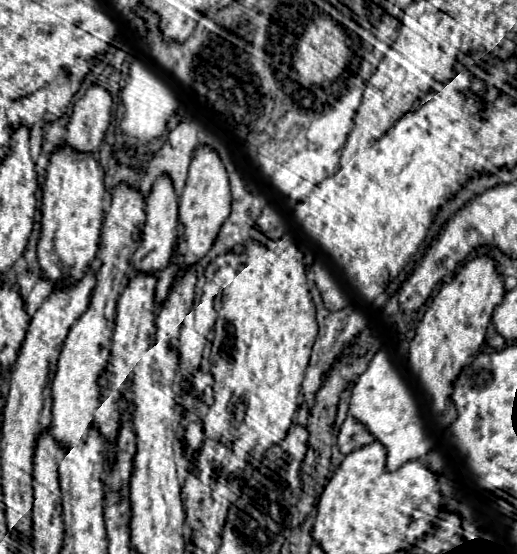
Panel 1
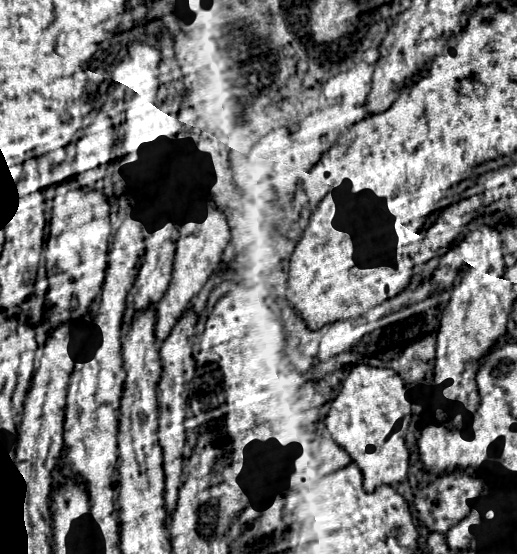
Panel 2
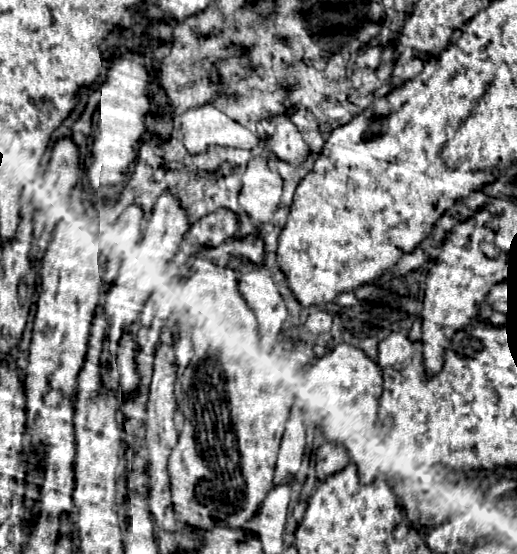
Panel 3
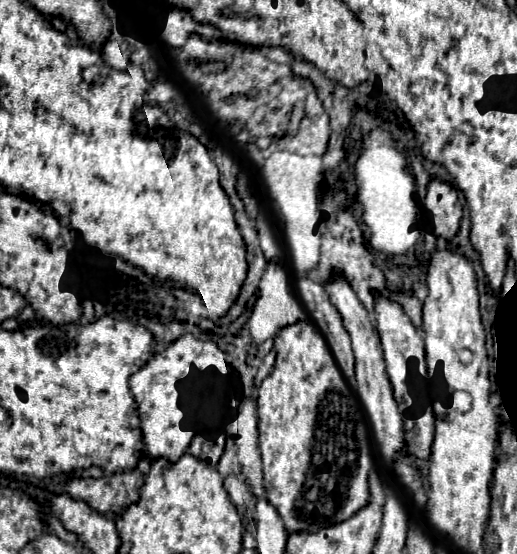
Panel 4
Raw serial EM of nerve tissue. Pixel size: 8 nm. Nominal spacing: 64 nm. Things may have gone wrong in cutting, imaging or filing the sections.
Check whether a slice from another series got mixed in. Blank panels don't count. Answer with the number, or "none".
none

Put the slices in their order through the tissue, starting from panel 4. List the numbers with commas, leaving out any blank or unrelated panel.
4, 3, 2, 1

